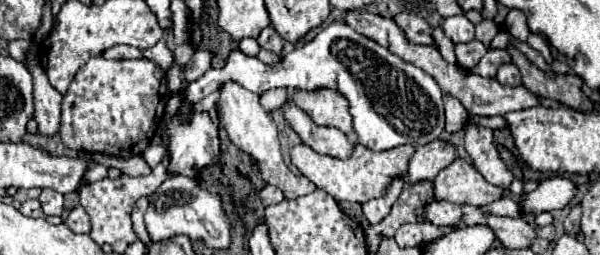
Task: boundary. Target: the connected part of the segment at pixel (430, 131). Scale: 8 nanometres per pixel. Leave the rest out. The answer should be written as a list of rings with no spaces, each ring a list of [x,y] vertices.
[[[330,23],[310,43],[294,49],[274,67],[260,67],[258,57],[248,57],[240,49],[232,51],[222,69],[210,69],[200,79],[188,83],[182,91],[172,93],[164,115],[172,117],[188,113],[194,103],[214,93],[226,81],[236,81],[258,95],[276,87],[306,91],[326,87],[338,91],[350,103],[358,143],[372,151],[388,151],[406,143],[422,147],[438,139],[444,131],[444,103],[434,77],[420,67],[402,61],[376,41],[356,33],[346,23]]]

